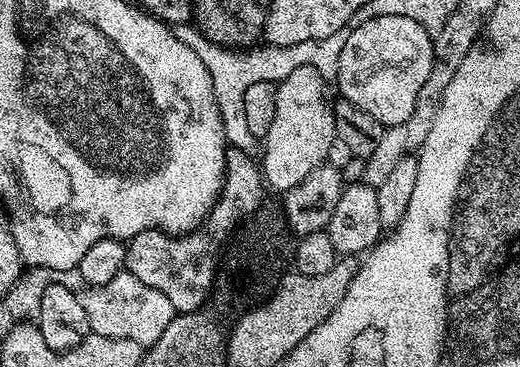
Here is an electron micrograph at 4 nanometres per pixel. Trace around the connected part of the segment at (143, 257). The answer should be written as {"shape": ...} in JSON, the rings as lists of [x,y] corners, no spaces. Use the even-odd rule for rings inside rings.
{"shape":[[[161,229],[141,231],[126,243],[126,266],[144,285],[160,289],[168,301],[172,301],[175,312],[197,311],[214,290],[215,278],[206,275],[206,255],[194,255],[194,247],[183,243],[185,234],[172,235]]]}

